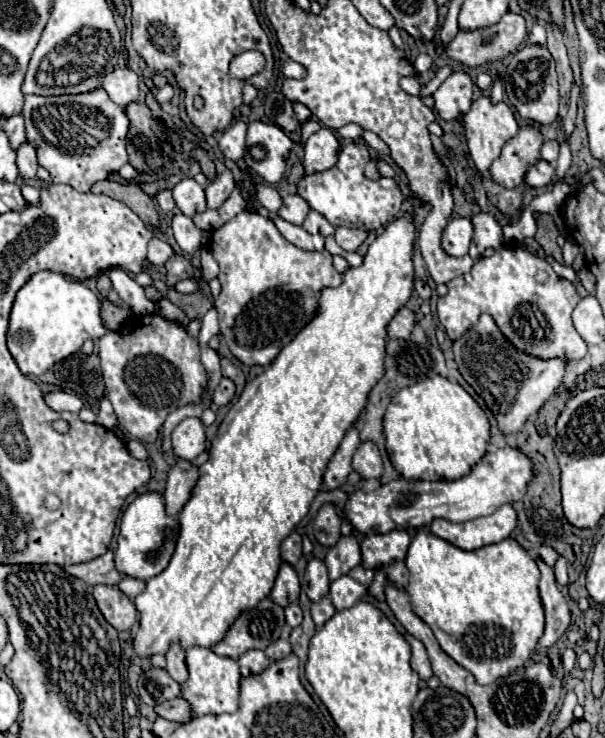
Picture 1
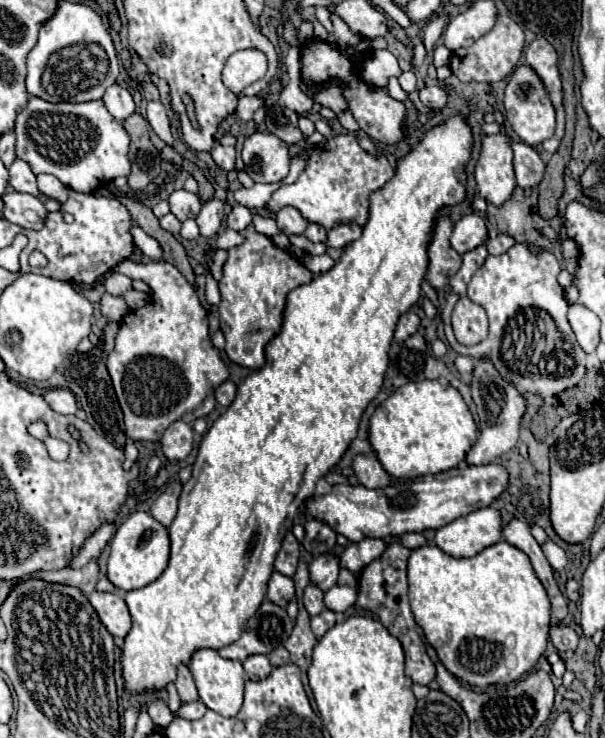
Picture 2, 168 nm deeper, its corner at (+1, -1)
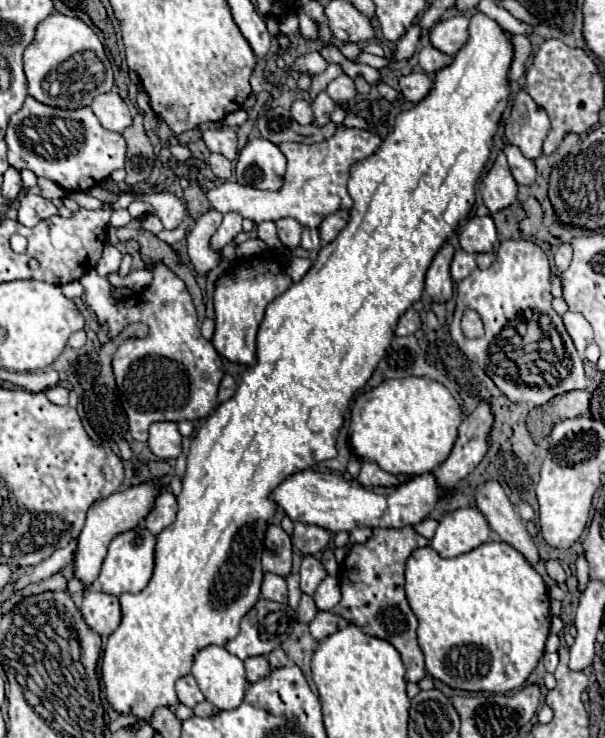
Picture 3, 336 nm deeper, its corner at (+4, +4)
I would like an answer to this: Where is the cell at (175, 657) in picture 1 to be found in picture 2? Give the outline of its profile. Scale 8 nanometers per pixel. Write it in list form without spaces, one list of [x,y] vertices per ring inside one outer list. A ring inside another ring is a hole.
[[[185,665],[179,667],[175,687],[177,687],[177,693],[179,693],[179,697],[181,697],[181,703],[191,703],[191,701],[197,701],[197,699],[199,699],[197,687],[195,687],[195,683],[193,683],[193,675],[191,675],[191,671],[189,671]]]

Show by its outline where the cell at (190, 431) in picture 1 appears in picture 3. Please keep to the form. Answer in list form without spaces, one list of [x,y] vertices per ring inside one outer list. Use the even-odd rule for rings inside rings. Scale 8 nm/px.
[[[154,422],[150,426],[148,446],[160,460],[174,460],[182,452],[182,434],[176,422]]]

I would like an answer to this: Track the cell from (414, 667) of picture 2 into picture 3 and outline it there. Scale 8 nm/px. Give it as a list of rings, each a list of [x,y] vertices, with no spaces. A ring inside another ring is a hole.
[[[412,526],[406,528],[376,528],[372,538],[360,546],[354,546],[344,564],[338,570],[338,580],[342,588],[342,600],[336,606],[336,614],[362,626],[364,632],[388,640],[402,656],[408,682],[420,682],[426,676],[424,652],[416,640],[418,620],[410,610],[404,594],[404,564],[412,550],[426,546],[428,540],[414,532]]]

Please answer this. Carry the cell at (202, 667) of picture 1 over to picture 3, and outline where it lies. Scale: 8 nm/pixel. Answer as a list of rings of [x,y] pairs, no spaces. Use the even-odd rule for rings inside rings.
[[[206,646],[194,656],[192,676],[202,694],[218,710],[240,706],[246,688],[244,664],[222,646]]]

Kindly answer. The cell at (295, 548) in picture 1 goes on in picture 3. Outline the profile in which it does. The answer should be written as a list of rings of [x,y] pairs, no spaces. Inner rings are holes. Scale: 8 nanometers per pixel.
[[[270,524],[264,542],[264,556],[262,556],[264,572],[274,572],[278,576],[288,576],[292,568],[292,544],[290,536],[280,528]]]

